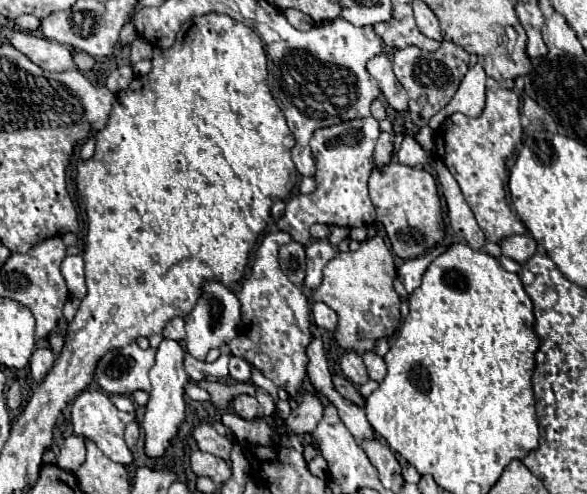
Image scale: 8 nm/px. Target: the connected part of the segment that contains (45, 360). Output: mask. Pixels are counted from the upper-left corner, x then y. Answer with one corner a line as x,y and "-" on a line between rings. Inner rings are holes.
37,347
37,349
33,351
31,363
29,363
33,377
35,377
37,381
41,381
41,379
47,375
47,371
53,367
53,363
55,363
53,351
51,351
49,347

